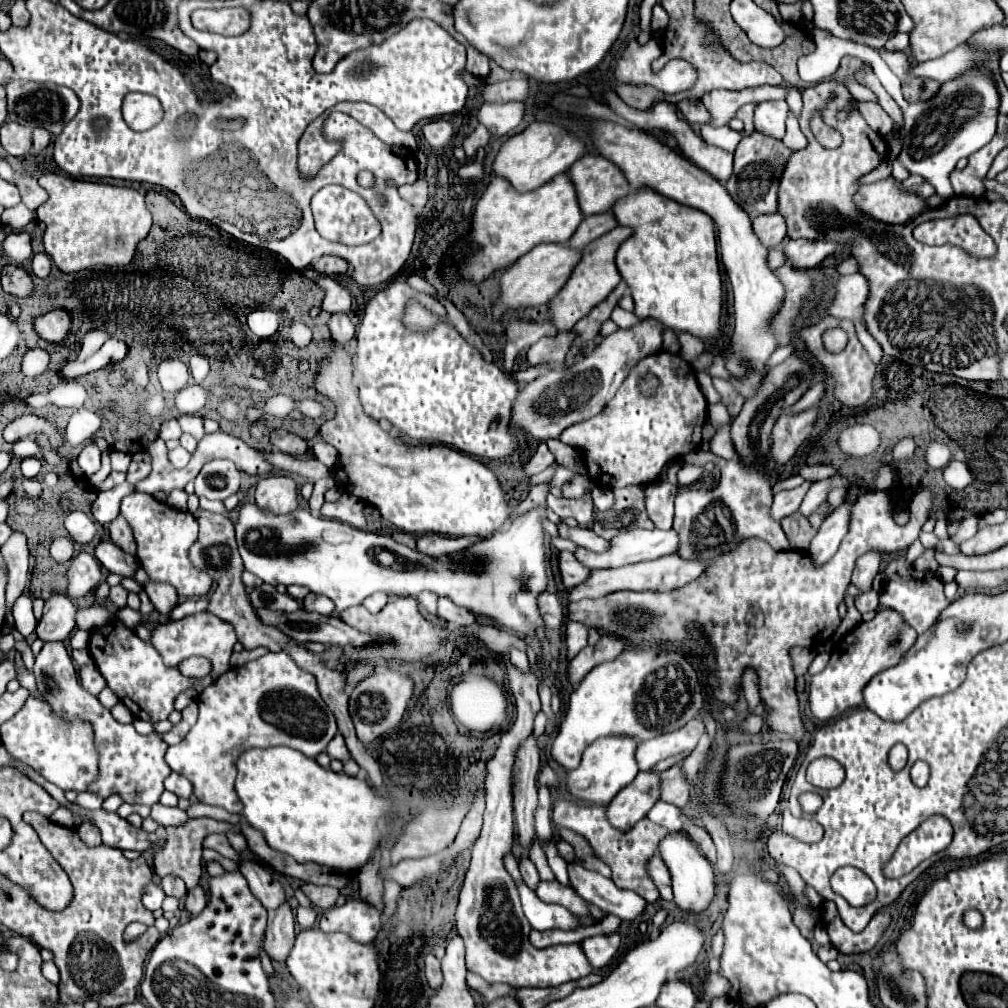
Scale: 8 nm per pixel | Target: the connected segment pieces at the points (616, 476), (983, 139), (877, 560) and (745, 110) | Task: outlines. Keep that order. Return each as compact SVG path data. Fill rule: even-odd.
M661 350L653 356L643 358L631 370L627 382L619 388L619 402L609 402L601 414L585 420L581 424L571 426L559 438L565 444L571 444L571 446L577 446L583 450L589 476L593 480L597 480L601 484L611 484L611 486L629 486L629 484L647 486L647 484L657 482L661 478L661 474L665 472L665 468L675 458L685 456L685 454L689 454L701 446L701 430L703 430L703 424L707 418L705 402L707 400L705 400L705 396L697 384L695 370L681 356ZM641 374L655 374L655 378L659 380L659 388L657 388L655 396L645 398L637 390L637 378L641 378Z
M973 72L959 80L945 82L939 94L929 102L909 104L901 100L897 104L905 114L903 152L899 154L899 162L909 170L909 174L925 178L941 198L953 198L955 194L949 174L955 170L959 158L983 148L995 136L999 114L999 94L995 84L989 82L985 74Z
M869 550L867 554L863 554L857 560L851 584L861 588L863 592L867 592L871 588L875 576L879 574L879 566L881 566L881 552L879 550Z
M745 104L735 114L735 118L745 122L745 132L743 134L751 134L753 132L753 108L755 108L755 104Z

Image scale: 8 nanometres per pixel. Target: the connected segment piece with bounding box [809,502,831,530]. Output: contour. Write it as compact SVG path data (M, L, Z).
M823 502L811 516L809 516L809 524L815 528L815 530L819 530L819 526L821 526L821 522L825 520L825 516L827 516L827 512L831 510L831 506L829 506L829 502Z

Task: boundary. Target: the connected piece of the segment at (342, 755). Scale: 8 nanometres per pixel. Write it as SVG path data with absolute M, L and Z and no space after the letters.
M335 734L335 738L329 742L329 746L327 746L327 754L329 754L331 758L341 760L341 762L345 762L345 760L351 758L351 754L349 754L349 750L347 750L345 740L343 740L341 734Z

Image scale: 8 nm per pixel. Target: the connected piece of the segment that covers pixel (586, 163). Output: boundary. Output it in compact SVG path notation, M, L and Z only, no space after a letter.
M601 154L579 158L569 168L569 176L577 186L577 200L585 216L609 212L619 198L629 194L625 174Z

